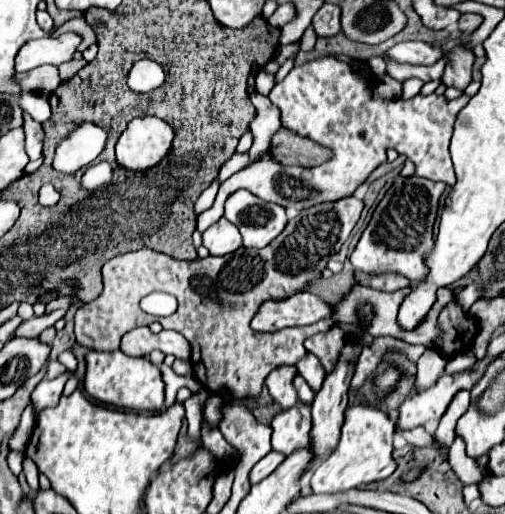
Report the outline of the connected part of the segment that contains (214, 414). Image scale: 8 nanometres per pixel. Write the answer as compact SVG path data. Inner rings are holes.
M214 395L214 397L210 397L208 399L208 403L206 403L206 409L204 409L204 419L210 423L210 425L218 425L218 421L220 421L220 407L224 405L224 399L220 397L220 395Z

